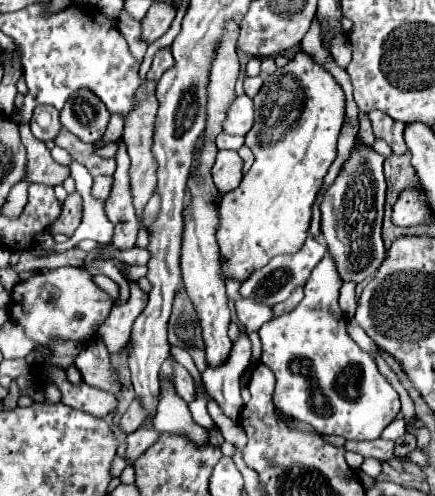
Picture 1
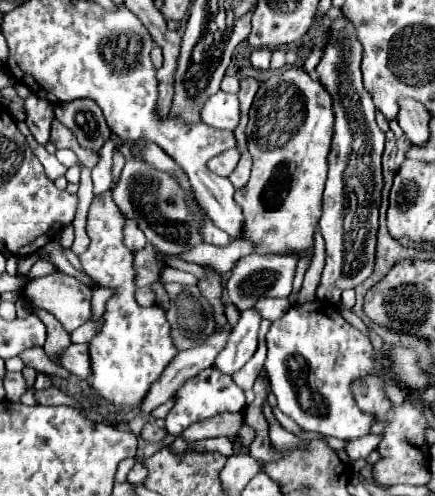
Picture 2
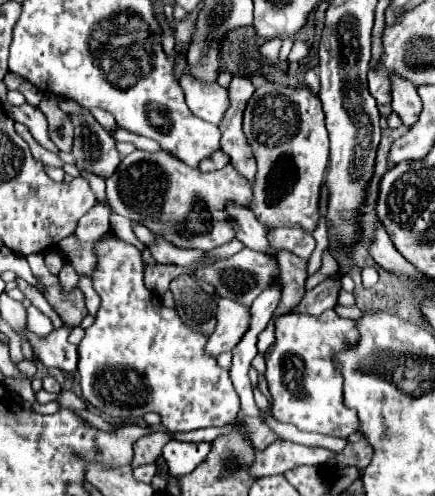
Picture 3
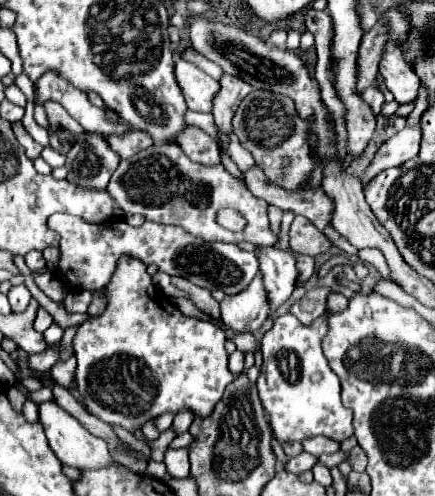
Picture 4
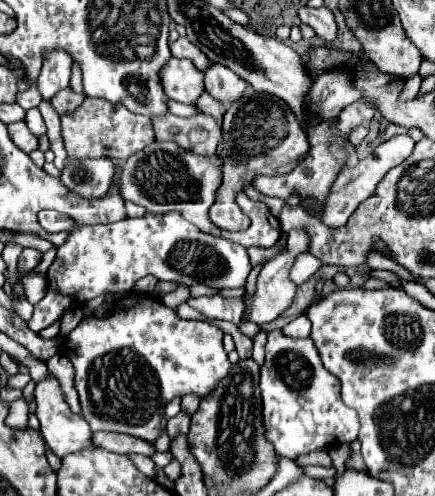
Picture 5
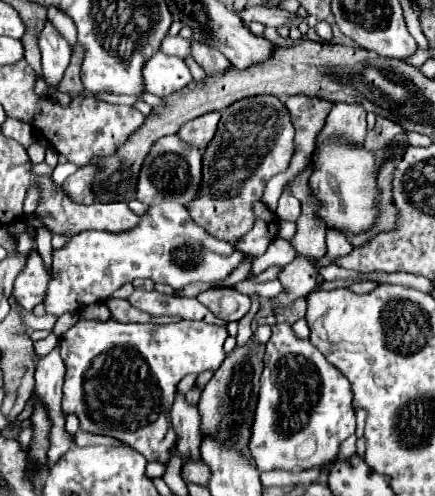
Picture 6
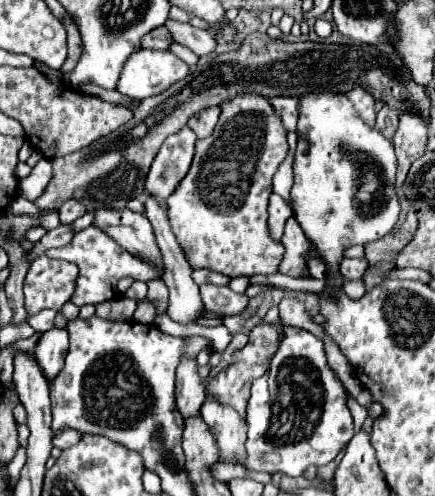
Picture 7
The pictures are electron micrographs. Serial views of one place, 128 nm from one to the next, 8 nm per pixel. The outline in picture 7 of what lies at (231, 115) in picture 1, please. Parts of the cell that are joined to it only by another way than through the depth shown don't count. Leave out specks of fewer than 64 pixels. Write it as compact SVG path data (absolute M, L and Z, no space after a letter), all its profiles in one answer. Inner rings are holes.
M138 50L124 64L118 92L130 98L156 96L188 76L188 66L172 52Z

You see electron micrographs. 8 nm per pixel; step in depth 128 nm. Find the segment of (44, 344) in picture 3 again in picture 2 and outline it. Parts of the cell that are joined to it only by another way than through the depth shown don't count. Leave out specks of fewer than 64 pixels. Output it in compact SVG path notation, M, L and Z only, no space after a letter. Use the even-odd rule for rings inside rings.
M74 344L70 346L62 358L60 364L70 370L72 374L88 380L92 374L92 364L90 364L90 356L88 356L88 344Z

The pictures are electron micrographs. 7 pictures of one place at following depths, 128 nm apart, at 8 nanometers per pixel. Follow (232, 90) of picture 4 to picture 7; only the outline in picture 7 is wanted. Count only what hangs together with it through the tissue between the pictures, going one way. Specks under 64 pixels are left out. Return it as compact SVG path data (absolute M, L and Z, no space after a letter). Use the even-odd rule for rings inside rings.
M172 20L166 22L166 28L170 30L170 34L174 36L174 40L178 44L188 46L196 56L208 56L216 50L216 38L208 30L194 28L188 22L180 24L180 22L172 22Z

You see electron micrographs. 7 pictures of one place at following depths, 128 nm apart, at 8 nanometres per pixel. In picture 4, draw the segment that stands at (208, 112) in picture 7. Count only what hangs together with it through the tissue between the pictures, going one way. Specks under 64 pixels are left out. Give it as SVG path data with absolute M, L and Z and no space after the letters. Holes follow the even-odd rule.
M188 126L178 138L176 138L178 146L184 150L184 154L198 164L208 164L208 166L216 166L220 164L220 150L218 144L204 134L202 130Z

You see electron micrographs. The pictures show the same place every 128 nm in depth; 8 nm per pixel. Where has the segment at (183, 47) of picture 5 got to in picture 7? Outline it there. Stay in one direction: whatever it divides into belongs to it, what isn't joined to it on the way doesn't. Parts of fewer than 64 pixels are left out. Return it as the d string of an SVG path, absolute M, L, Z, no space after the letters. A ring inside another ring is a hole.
M166 26L152 30L148 36L144 36L142 40L142 48L150 48L150 50L170 50L172 46L172 34L168 32Z

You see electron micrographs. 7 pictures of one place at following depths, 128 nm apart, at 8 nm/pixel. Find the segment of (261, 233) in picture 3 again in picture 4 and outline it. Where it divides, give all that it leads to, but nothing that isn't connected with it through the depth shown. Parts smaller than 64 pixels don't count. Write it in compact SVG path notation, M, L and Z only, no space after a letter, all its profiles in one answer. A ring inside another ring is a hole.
M256 246L258 260L260 260L260 272L264 276L264 290L268 292L268 298L272 300L272 314L282 306L296 284L296 262L294 256L288 252L282 252L274 246L260 248ZM236 350L234 353L229 355L228 368L234 376L238 376L240 372L244 372L244 353Z

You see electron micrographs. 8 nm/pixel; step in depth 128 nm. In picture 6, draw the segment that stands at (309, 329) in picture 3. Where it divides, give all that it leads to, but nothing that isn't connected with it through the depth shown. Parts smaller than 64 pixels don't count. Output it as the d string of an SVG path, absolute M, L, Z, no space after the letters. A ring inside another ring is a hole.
M290 324L272 326L272 338L266 344L264 354L264 372L260 378L260 396L256 406L256 416L252 424L250 454L258 470L304 470L310 466L322 466L336 460L338 446L356 430L356 412L352 408L352 392L348 380L330 366L322 352L312 346L310 340L300 340L290 330Z

